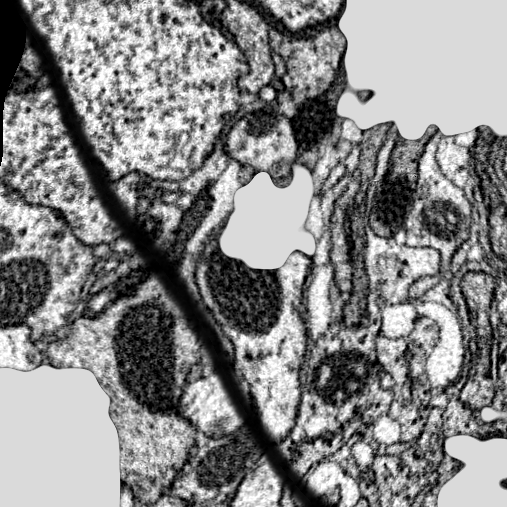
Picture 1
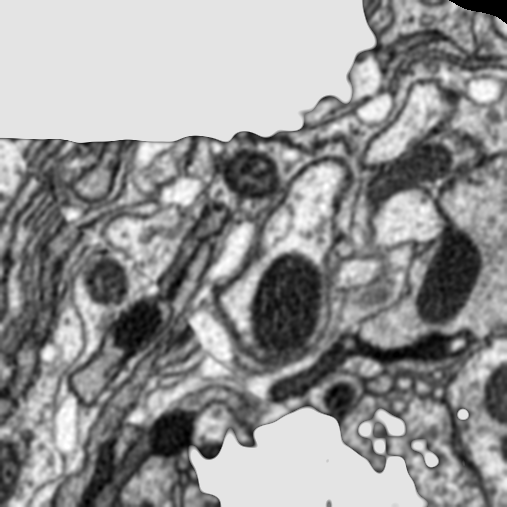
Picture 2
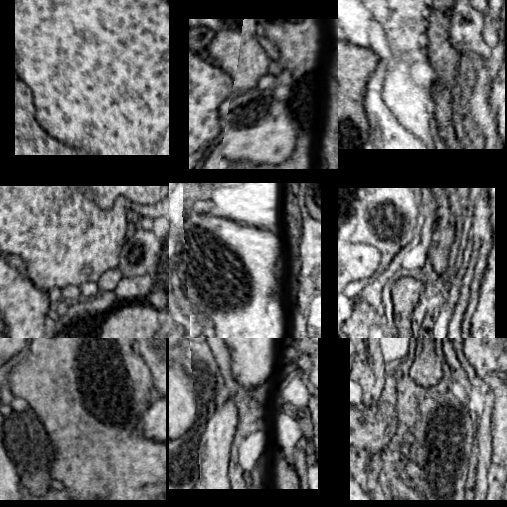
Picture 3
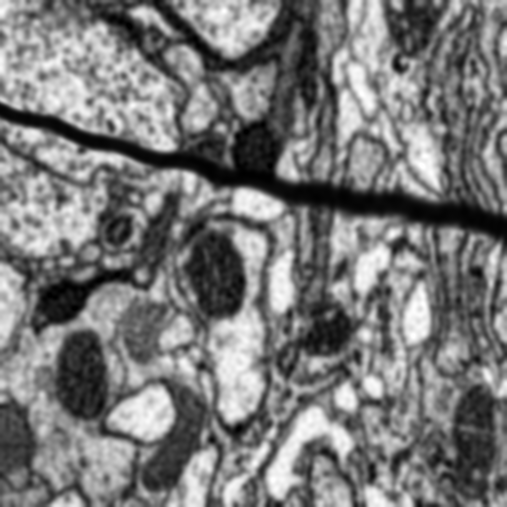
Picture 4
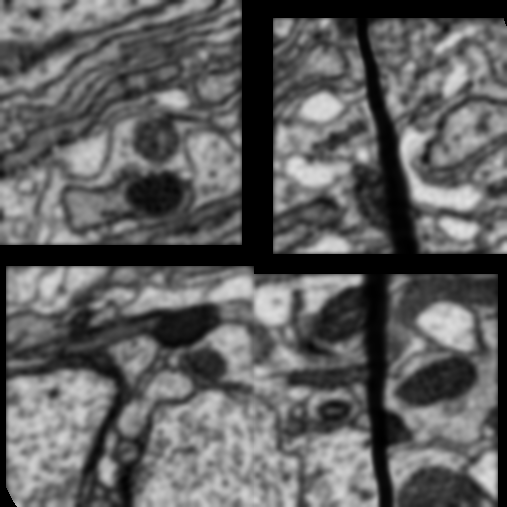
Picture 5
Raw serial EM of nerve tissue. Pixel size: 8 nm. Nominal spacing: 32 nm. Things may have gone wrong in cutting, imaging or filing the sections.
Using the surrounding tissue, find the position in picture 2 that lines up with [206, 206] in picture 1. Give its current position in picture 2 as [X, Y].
[277, 389]

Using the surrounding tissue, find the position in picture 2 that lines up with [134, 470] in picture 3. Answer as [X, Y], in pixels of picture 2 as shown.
[477, 201]

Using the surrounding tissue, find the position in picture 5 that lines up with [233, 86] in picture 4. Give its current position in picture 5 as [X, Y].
[136, 371]

